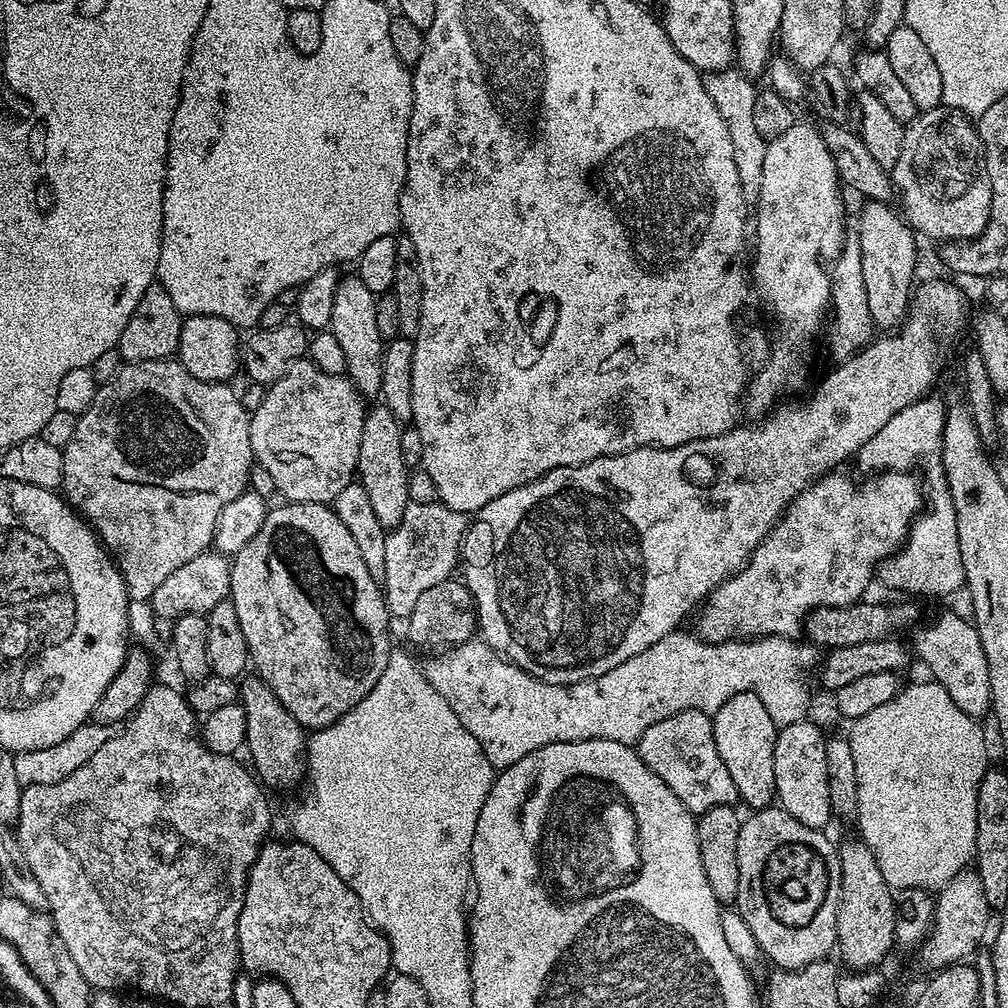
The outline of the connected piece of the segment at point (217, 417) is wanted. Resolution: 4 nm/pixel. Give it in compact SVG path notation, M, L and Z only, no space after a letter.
M172 358L125 363L114 374L114 378L110 378L110 382L97 387L94 402L90 402L88 409L76 417L74 438L70 438L70 442L62 449L64 454L62 492L67 503L88 521L92 531L99 536L101 544L107 548L109 556L116 561L116 569L122 574L124 585L128 587L129 601L151 601L154 590L158 590L158 586L162 586L163 580L169 574L174 574L178 566L186 566L190 558L209 551L216 535L218 514L222 514L222 510L226 510L226 506L230 506L230 502L234 502L234 498L238 498L249 487L248 479L254 463L250 446L250 413L242 406L237 389L228 387L232 386L227 383L211 384L202 378L194 378L194 374L190 374L179 361Z

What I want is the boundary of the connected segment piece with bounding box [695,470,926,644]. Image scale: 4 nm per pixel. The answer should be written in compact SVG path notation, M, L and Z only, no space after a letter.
M836 470L831 474L822 476L814 481L809 488L802 494L798 494L798 498L794 498L794 502L784 511L783 517L777 524L772 527L772 531L764 541L752 551L752 556L748 560L748 567L742 572L737 572L735 576L725 580L710 595L708 595L706 603L699 609L698 615L695 617L696 628L700 639L707 640L710 644L717 644L723 640L734 640L737 638L759 638L761 636L787 636L796 638L801 635L804 620L809 612L814 608L841 608L847 604L857 603L861 599L860 596L868 588L868 583L873 582L877 575L877 568L885 559L894 556L908 537L908 532L912 528L914 519L921 513L922 505L925 503L925 493L922 491L922 484L919 479L915 480L911 471L881 471L879 474L873 475L871 478L864 478L861 484L855 484L848 476L843 476L843 471Z

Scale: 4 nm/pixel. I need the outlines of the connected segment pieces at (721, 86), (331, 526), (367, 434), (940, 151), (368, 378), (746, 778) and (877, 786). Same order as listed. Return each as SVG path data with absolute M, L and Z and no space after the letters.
M739 70L703 73L706 94L718 106L718 114L722 114L722 122L726 122L726 130L730 130L730 143L734 146L734 166L738 166L738 182L742 186L745 201L755 202L762 182L762 162L766 158L768 141L758 134L754 127L754 98L757 85Z
M284 502L281 505L281 508L273 507L269 511L267 518L262 522L262 530L258 530L258 534L254 534L254 538L250 538L250 542L246 542L246 546L242 546L242 550L238 550L231 557L230 599L234 610L238 610L238 622L242 622L242 634L246 634L246 646L255 675L262 680L268 676L265 680L266 686L270 686L270 690L278 694L278 702L282 702L282 706L286 706L286 710L294 714L294 718L305 730L319 730L338 722L342 714L358 706L358 702L362 702L362 698L366 698L366 694L374 690L378 678L382 678L387 658L394 649L393 642L388 641L390 613L381 585L370 574L370 570L366 570L366 562L362 562L362 553L358 551L358 545L354 542L354 534L347 532L346 526L342 526L342 518L338 518L338 514L332 511L329 505L291 502Z
M382 402L377 408L369 407L364 414L362 422L362 438L358 446L358 462L356 463L356 476L362 486L366 486L366 495L370 497L378 522L386 530L399 526L403 515L410 503L408 498L408 463L402 454L401 421L390 414L390 410Z
M943 106L920 112L916 119L905 127L902 154L898 157L898 166L891 168L890 175L898 193L898 200L900 198L904 203L903 215L921 237L929 236L936 240L935 242L974 240L978 234L982 234L982 230L986 230L986 222L990 218L992 191L988 174L984 170L984 147L977 125L963 112Z
M357 274L341 275L334 290L334 310L330 310L328 328L338 338L342 351L346 353L347 377L352 381L361 397L379 397L382 386L382 358L385 341L378 334L378 322L374 315L377 295L366 288Z
M749 692L734 694L722 710L712 716L712 733L718 754L734 778L737 797L749 804L749 809L769 807L776 800L774 782L774 742L777 734L774 718L770 718L762 698Z
M912 684L901 687L886 706L878 706L870 710L862 718L858 718L851 725L852 732L848 736L850 750L854 758L854 770L858 774L858 810L854 817L855 823L860 823L859 839L874 854L878 862L878 870L882 870L882 878L893 890L923 890L928 894L935 894L945 888L959 872L965 871L973 863L976 854L976 835L978 834L978 786L982 782L985 772L989 771L988 744L984 741L984 732L979 728L973 717L962 714L958 706L954 706L954 698L946 694L941 684Z

